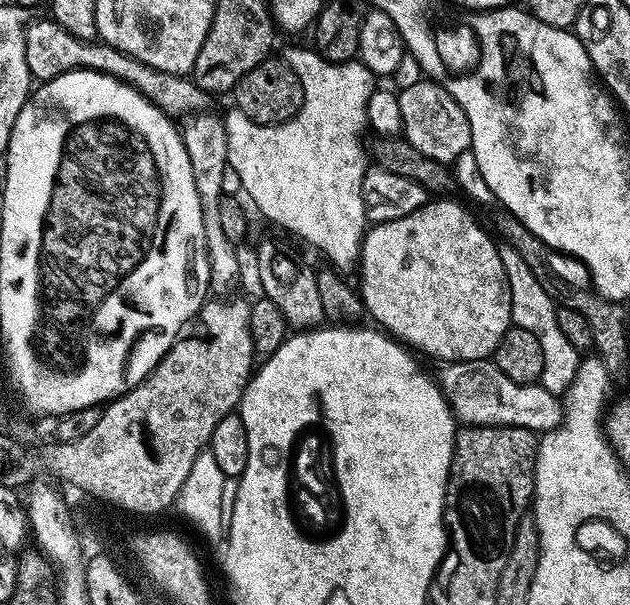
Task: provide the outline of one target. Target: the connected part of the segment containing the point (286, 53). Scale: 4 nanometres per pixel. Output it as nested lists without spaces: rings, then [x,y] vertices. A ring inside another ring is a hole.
[[[309,46],[307,47],[287,47],[281,52],[281,58],[290,69],[300,79],[301,88],[304,91],[304,101],[300,109],[286,122],[266,124],[259,123],[247,117],[242,110],[231,107],[227,115],[224,114],[223,120],[226,127],[227,137],[227,164],[228,168],[235,173],[248,197],[254,205],[271,221],[279,223],[283,228],[291,233],[299,235],[303,239],[310,239],[312,245],[323,253],[329,254],[332,261],[330,263],[336,270],[348,271],[347,269],[356,268],[361,255],[361,245],[365,237],[369,220],[364,205],[362,185],[364,175],[369,168],[369,157],[367,149],[365,151],[360,139],[361,129],[368,124],[366,115],[367,103],[370,100],[371,93],[375,90],[372,73],[361,64],[360,60],[349,60],[345,63],[327,62],[318,52]]]

